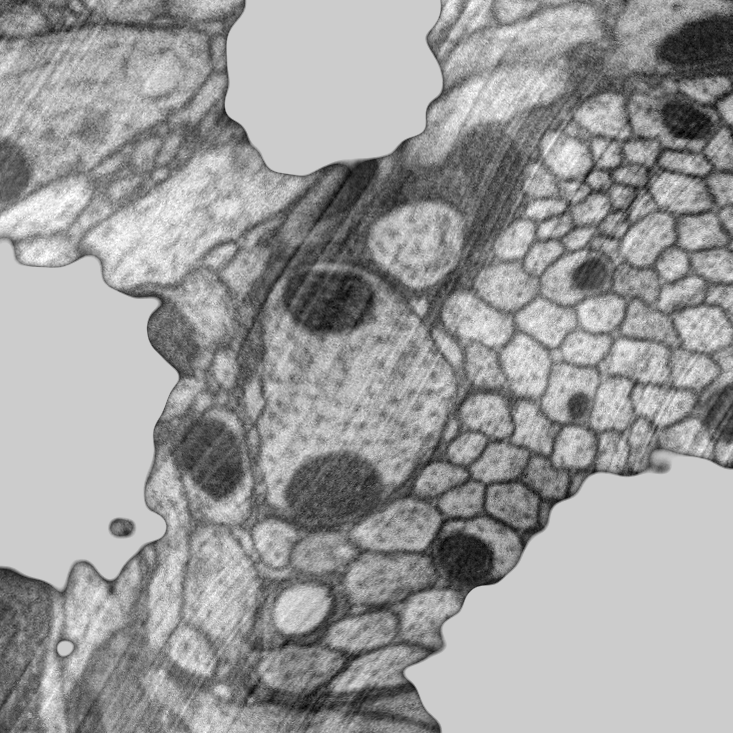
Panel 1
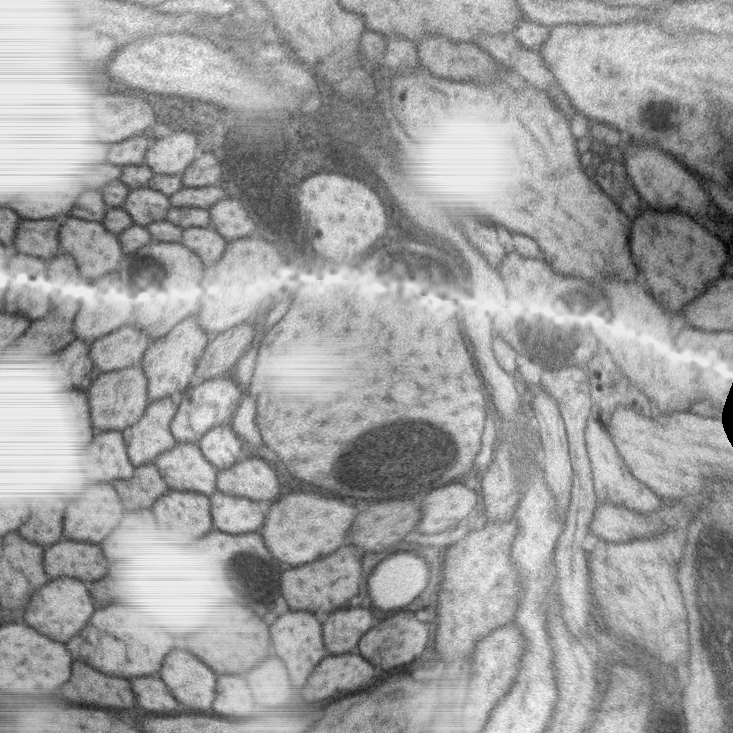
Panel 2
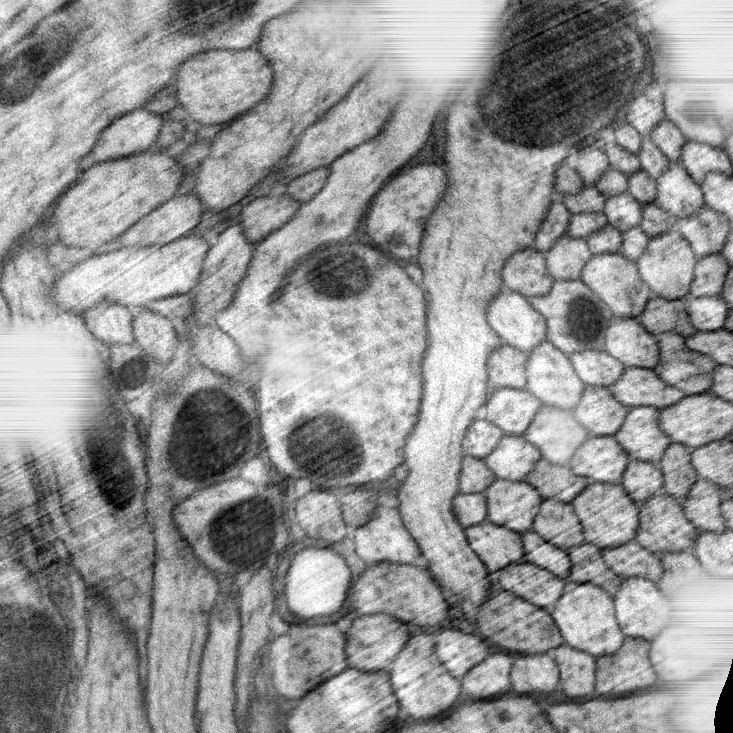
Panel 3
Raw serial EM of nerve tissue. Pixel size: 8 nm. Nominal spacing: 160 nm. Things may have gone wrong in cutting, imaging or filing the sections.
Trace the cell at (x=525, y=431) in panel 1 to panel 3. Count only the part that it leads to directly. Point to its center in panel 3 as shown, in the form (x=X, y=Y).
(x=553, y=429)

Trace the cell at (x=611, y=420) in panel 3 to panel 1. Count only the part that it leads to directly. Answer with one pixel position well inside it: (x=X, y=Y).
(x=568, y=396)

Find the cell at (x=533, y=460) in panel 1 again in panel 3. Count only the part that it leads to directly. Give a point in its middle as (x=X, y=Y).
(x=556, y=483)

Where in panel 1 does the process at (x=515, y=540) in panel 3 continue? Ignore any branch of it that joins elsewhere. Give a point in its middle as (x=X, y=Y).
(x=471, y=551)

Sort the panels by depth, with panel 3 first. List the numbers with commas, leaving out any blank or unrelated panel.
3, 2, 1

